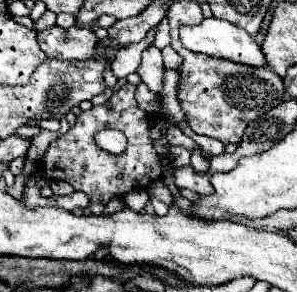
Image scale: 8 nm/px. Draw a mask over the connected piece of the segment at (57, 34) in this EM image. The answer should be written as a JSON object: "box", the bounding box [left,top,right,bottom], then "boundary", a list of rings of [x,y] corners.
{"box":[39,26,97,60],"boundary":[[[51,26],[39,32],[41,50],[55,60],[87,60],[93,56],[97,36],[89,28]]]}

